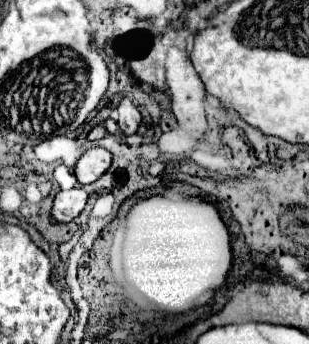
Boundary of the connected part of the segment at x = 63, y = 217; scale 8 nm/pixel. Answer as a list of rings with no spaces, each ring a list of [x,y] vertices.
[[[73,187],[69,191],[59,191],[53,199],[53,209],[51,209],[51,217],[57,223],[67,223],[71,219],[75,219],[85,203],[87,203],[87,191],[83,187]]]

